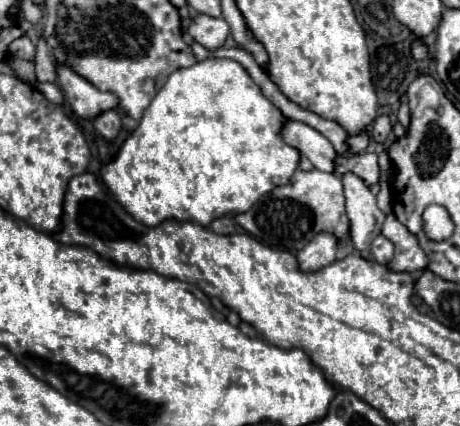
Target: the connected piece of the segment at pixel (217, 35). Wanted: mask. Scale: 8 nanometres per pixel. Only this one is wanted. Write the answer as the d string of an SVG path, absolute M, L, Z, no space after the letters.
M195 16L189 24L189 34L193 36L195 42L205 46L207 50L217 50L223 46L227 34L229 34L229 24L223 18L213 18L213 16Z

